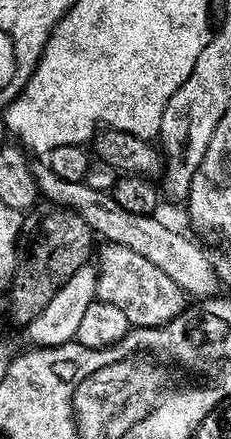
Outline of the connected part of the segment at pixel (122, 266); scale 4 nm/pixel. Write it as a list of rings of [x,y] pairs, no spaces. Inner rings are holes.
[[[109,243],[102,246],[96,253],[98,297],[120,307],[120,310],[127,315],[131,326],[157,327],[165,325],[167,321],[174,320],[183,312],[184,292],[168,275],[160,271],[159,267],[153,266],[144,255],[136,254],[128,246]]]

